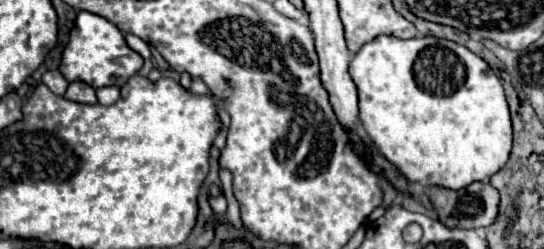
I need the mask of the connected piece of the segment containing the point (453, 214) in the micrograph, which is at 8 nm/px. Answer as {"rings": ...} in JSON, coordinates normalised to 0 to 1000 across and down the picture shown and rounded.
{"rings":[[[866,735],[844,767],[792,751],[789,799],[822,912],[877,920],[903,904],[914,871],[917,775],[899,735]]]}

